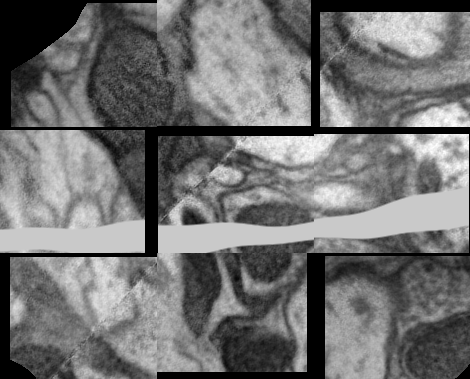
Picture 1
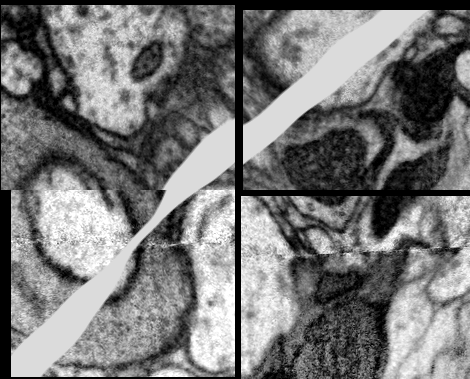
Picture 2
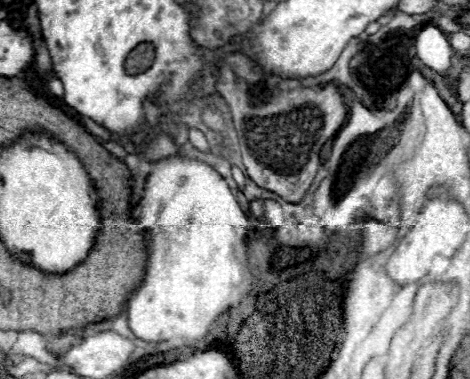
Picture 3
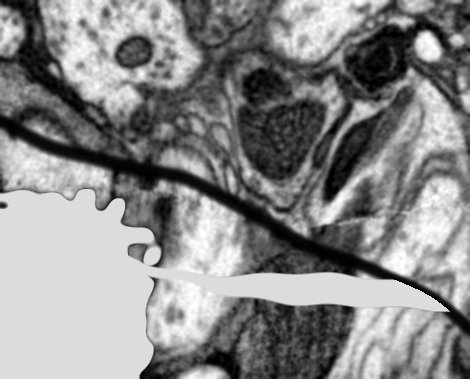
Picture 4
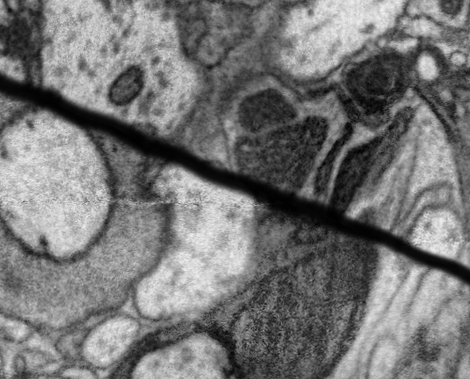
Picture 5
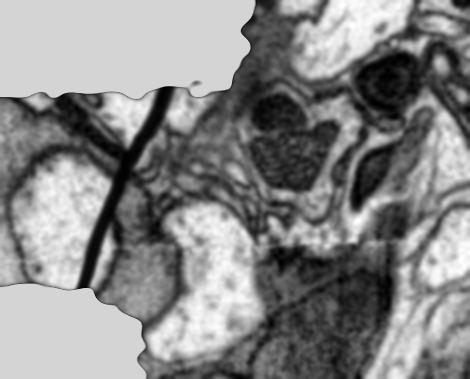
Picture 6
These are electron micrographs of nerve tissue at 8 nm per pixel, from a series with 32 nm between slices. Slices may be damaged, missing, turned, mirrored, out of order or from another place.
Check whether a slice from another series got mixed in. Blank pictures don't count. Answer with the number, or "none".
none

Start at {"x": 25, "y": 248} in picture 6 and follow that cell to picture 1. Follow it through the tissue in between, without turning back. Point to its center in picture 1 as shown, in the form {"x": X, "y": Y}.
{"x": 397, "y": 18}

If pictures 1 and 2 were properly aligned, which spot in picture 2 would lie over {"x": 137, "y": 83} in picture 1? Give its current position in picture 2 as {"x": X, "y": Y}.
{"x": 334, "y": 365}

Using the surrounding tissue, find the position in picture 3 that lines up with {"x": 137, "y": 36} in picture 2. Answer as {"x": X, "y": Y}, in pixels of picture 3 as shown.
{"x": 132, "y": 30}

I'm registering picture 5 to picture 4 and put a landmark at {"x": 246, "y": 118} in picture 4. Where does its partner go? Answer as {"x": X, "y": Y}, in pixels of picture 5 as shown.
{"x": 244, "y": 147}

